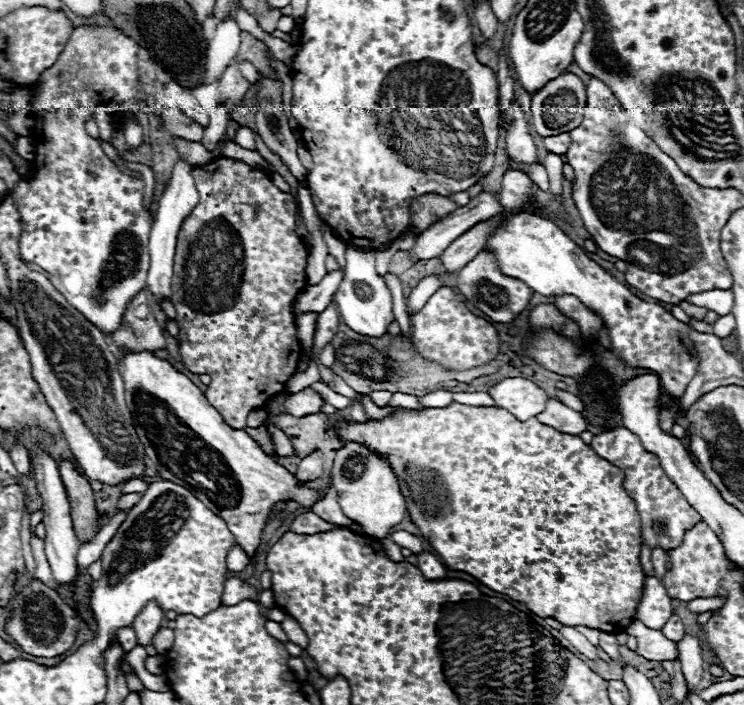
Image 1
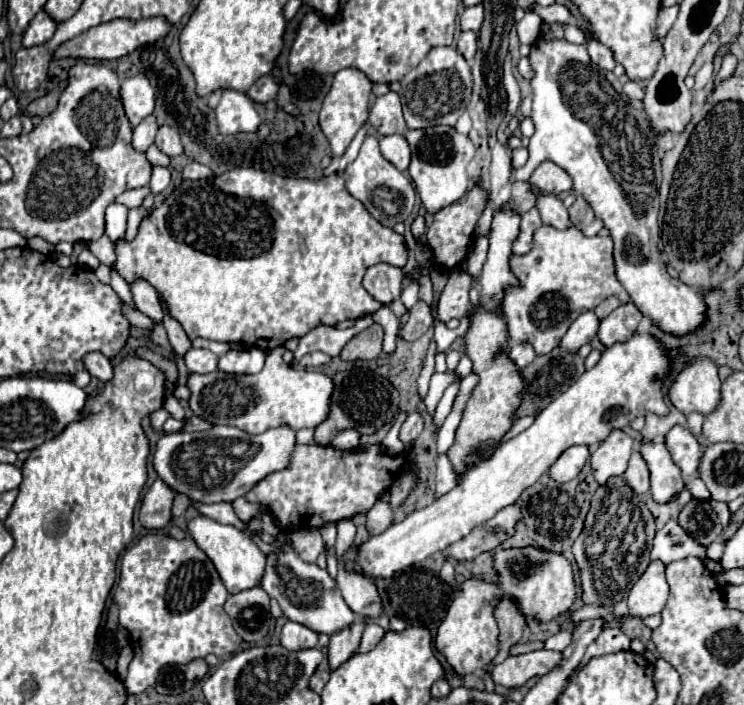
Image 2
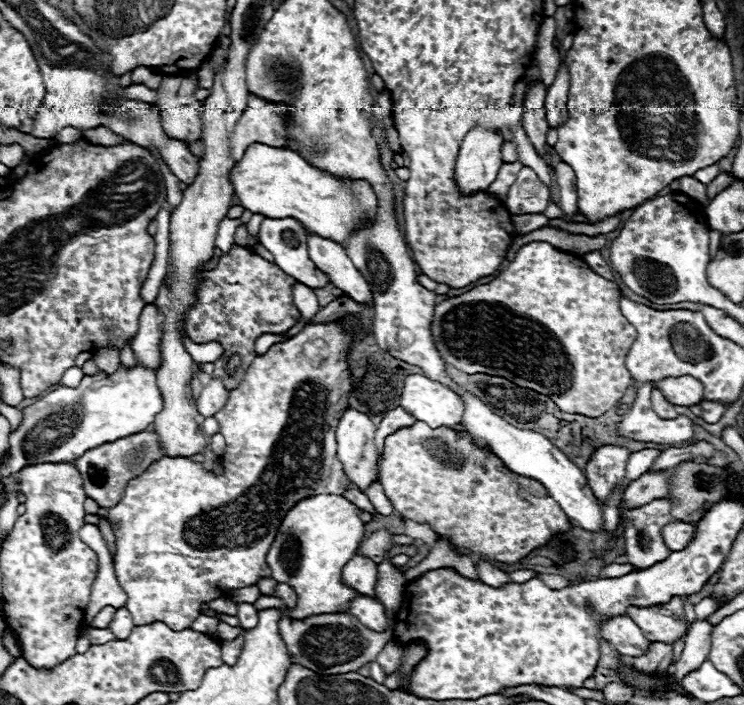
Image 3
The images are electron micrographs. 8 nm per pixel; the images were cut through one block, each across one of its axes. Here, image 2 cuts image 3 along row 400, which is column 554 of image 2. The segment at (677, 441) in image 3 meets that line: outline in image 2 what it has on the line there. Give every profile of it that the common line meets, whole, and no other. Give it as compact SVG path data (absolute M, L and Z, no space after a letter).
M558 632L544 642L546 650L564 650L572 642L572 632Z

